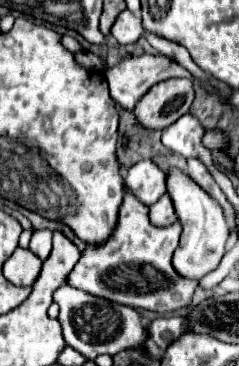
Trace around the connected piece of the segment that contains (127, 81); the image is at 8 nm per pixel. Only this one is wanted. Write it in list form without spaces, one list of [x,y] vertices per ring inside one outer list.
[[[162,54],[128,56],[120,64],[108,68],[104,76],[110,84],[110,96],[126,110],[134,108],[136,102],[160,80],[192,78],[184,66]]]

